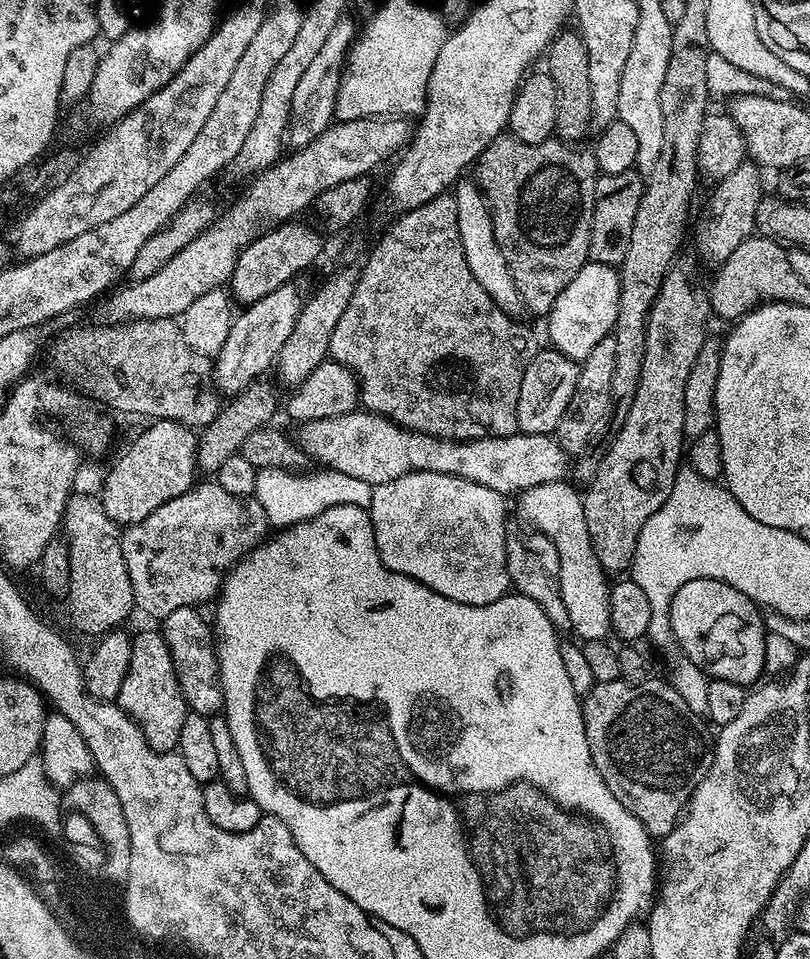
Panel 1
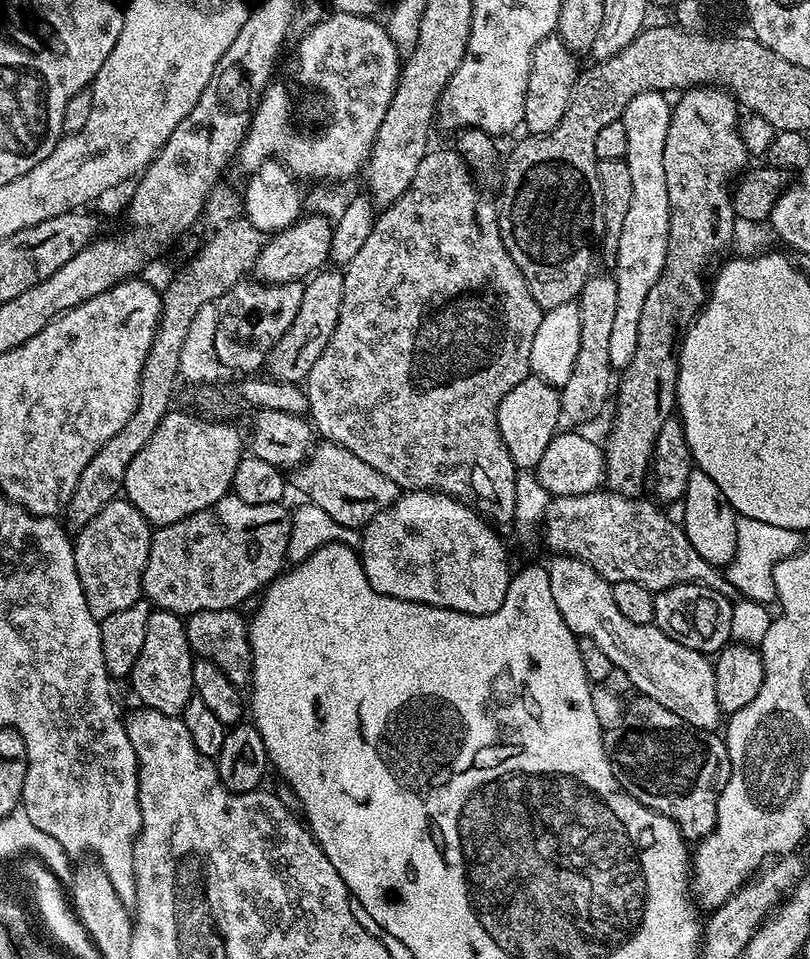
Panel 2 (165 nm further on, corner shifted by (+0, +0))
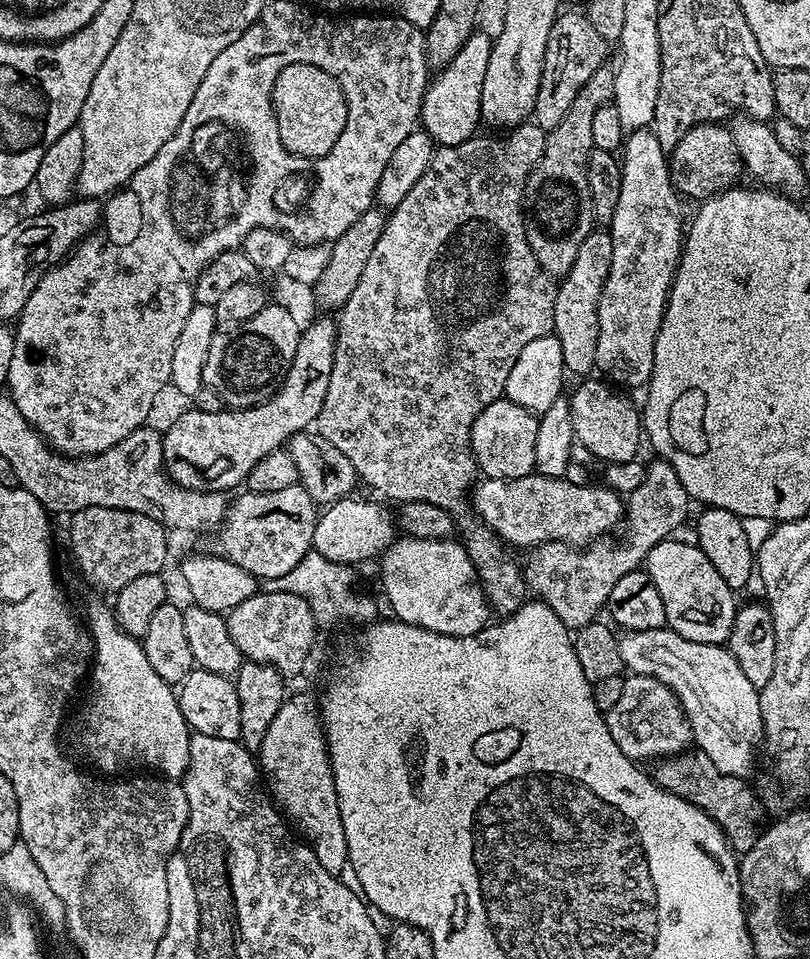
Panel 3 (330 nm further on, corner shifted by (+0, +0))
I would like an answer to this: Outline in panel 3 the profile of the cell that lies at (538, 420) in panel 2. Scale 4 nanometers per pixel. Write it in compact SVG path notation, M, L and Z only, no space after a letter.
M507 398L490 402L490 406L478 414L472 427L472 453L477 469L489 480L509 480L533 475L536 466L534 441L538 439L539 425L539 415L518 406L518 402Z

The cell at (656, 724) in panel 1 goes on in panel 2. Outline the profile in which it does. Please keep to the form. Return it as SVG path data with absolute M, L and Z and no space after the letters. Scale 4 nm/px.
M637 695L635 699L627 701L624 715L604 732L608 761L621 786L642 802L642 806L671 818L680 827L685 841L699 842L709 836L716 825L718 789L724 788L730 778L728 745L721 737L720 740L716 737L715 731L690 726L686 718L678 718L674 710L666 710L666 706L654 702L649 696Z

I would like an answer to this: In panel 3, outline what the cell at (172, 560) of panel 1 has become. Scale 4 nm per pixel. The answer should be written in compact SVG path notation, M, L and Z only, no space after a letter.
M300 483L286 486L286 490L274 490L271 494L247 490L240 494L236 501L233 499L229 503L224 523L215 533L215 555L242 567L260 582L290 574L304 555L312 551L318 506Z

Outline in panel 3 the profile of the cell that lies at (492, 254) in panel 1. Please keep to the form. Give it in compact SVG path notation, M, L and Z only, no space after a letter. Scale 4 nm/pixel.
M483 30L473 32L470 38L466 38L466 42L462 42L462 50L458 50L448 65L435 73L424 92L419 123L437 145L461 144L477 135L479 128L476 127L482 124L482 82L486 82L492 42L493 37L487 36Z

